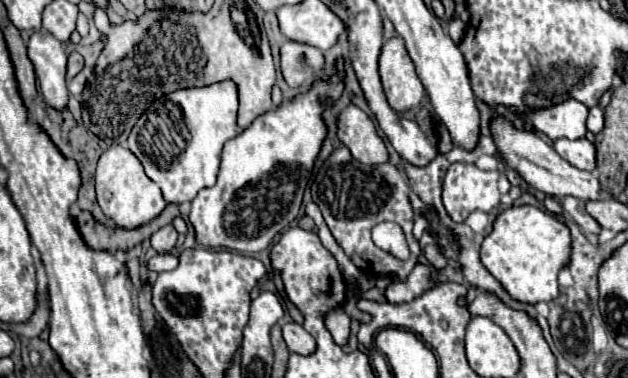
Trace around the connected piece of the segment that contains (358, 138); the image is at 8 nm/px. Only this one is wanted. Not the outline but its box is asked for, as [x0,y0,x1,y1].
[338,104,388,166]

